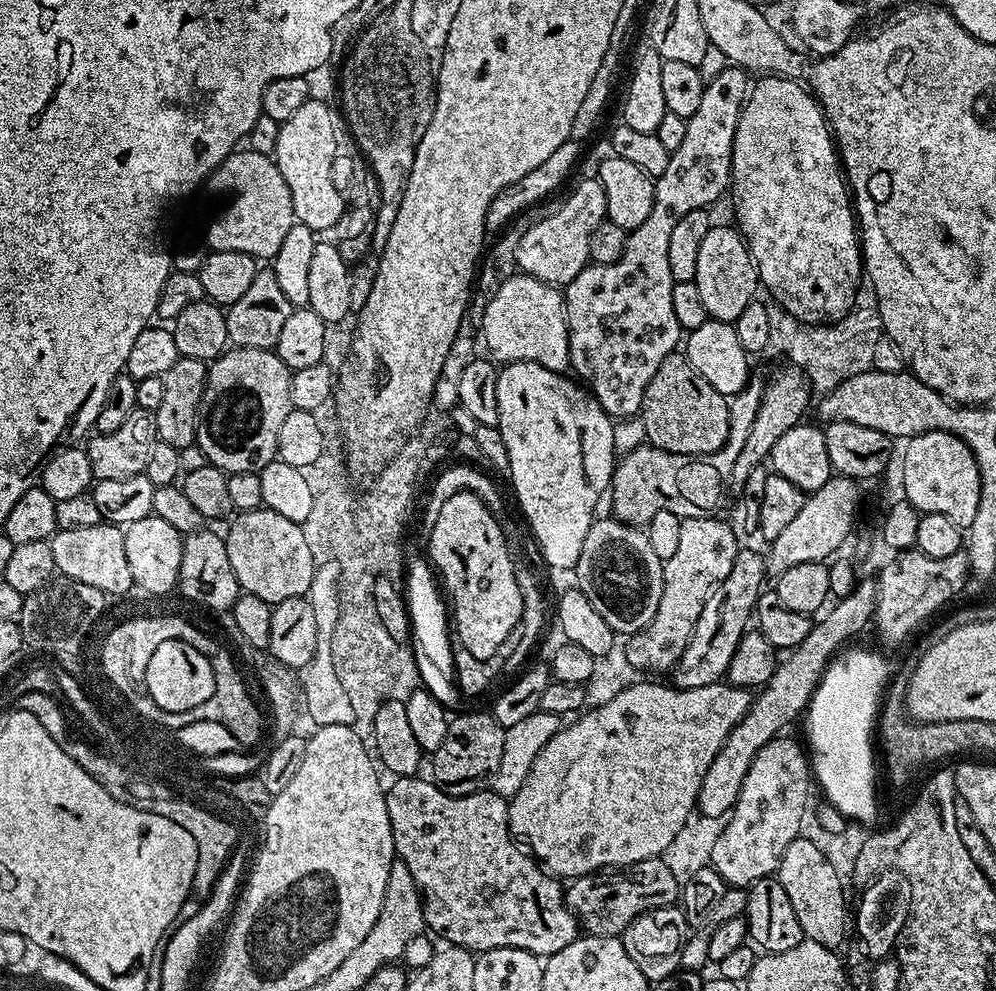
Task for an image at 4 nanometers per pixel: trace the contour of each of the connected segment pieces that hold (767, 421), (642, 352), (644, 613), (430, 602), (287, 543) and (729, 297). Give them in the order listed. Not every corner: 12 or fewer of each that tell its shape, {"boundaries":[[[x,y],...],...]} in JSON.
{"boundaries":[[[787,366],[762,388],[750,438],[730,461],[732,484],[771,457],[813,403],[803,368]],[[705,83],[654,210],[563,289],[568,362],[635,417],[677,351],[670,233],[729,191],[749,91]],[[593,519],[574,575],[617,634],[658,614],[643,527]],[[409,559],[406,603],[423,687],[453,706],[450,612],[433,565]],[[263,506],[224,545],[241,589],[307,597],[318,565],[301,525]],[[709,227],[694,283],[713,320],[757,299],[756,264],[735,227]]]}

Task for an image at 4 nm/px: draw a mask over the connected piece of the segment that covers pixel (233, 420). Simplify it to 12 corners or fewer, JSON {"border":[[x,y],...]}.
{"border":[[275,351],[208,364],[196,438],[224,473],[277,459],[292,372]]}

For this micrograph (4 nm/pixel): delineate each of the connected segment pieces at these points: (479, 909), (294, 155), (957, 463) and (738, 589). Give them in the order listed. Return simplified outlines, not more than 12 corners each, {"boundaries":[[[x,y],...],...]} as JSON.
{"boundaries":[[[491,790],[384,801],[429,933],[539,958],[578,939]],[[309,99],[274,159],[292,214],[323,234],[344,213],[332,185],[337,113]],[[949,432],[911,437],[903,499],[968,529],[980,467]],[[741,550],[706,598],[677,688],[725,679],[765,591],[766,560]]]}

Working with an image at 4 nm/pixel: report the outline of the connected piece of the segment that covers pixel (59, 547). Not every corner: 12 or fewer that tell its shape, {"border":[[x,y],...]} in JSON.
{"border":[[123,527],[52,535],[56,571],[109,597],[133,591]]}

